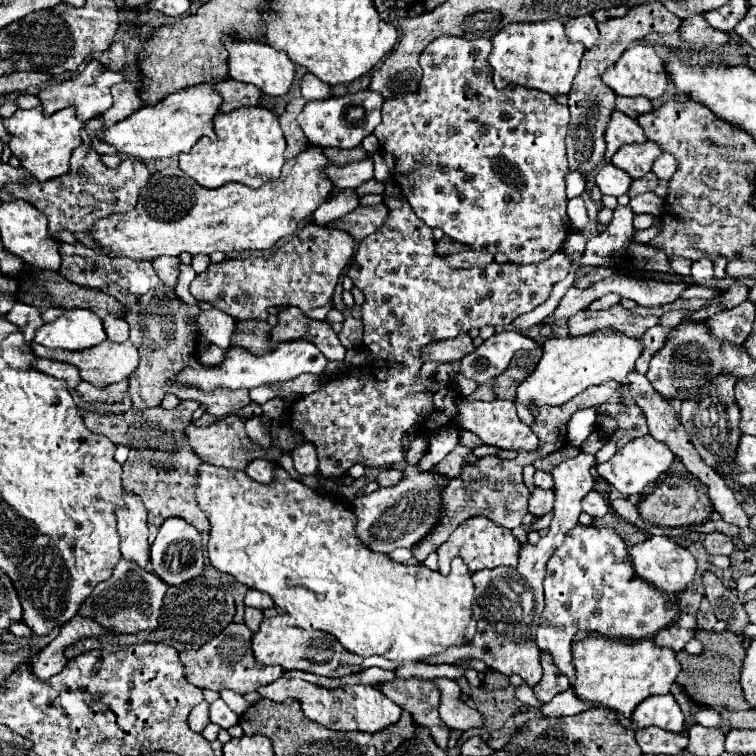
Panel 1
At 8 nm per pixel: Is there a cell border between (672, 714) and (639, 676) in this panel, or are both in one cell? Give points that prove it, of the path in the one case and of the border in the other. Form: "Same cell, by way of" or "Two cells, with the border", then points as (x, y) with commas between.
Two cells, with the border (615, 711), (622, 712), (626, 717), (631, 717), (634, 709), (644, 699), (652, 695), (665, 695), (671, 692)

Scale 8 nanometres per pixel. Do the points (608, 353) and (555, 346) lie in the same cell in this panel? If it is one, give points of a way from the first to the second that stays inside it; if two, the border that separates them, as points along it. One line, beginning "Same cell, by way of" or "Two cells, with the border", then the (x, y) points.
Same cell, by way of (582, 351)

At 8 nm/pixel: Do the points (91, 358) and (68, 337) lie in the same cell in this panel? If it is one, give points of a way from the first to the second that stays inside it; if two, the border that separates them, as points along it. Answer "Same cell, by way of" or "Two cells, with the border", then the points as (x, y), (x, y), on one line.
Two cells, with the border (33, 342), (49, 348), (83, 351), (84, 349), (91, 349), (96, 347), (96, 345), (100, 345), (107, 338)

